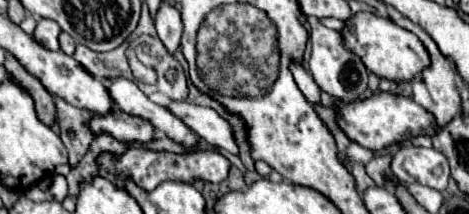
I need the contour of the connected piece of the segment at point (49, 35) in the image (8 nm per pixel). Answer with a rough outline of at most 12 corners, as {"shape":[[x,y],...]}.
{"shape":[[39,20],[33,38],[47,50],[59,50],[61,28],[53,20]]}

